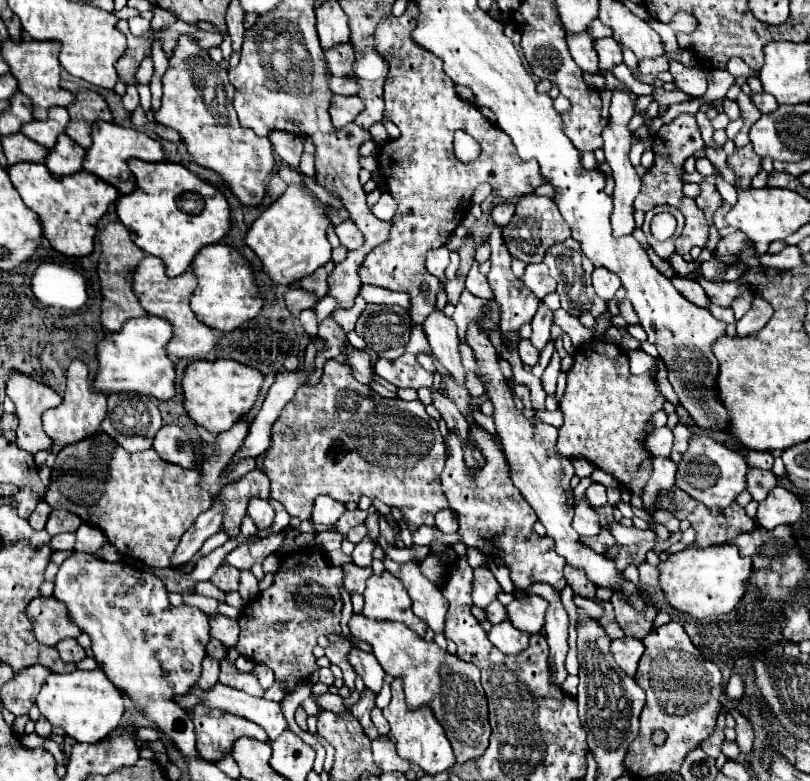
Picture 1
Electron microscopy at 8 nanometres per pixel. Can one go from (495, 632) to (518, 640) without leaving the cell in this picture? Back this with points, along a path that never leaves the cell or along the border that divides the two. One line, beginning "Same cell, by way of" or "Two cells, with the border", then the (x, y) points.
Same cell, by way of (506, 637)

